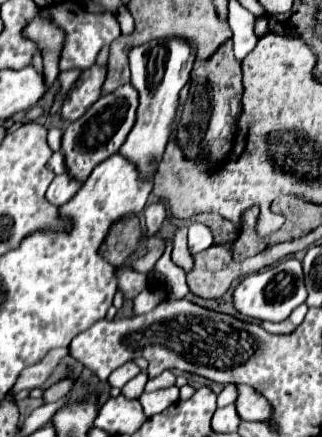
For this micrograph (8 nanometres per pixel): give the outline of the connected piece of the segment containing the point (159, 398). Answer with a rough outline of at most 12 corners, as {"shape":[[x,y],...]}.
{"shape":[[178,387],[142,393],[144,415],[152,417],[178,401]]}

